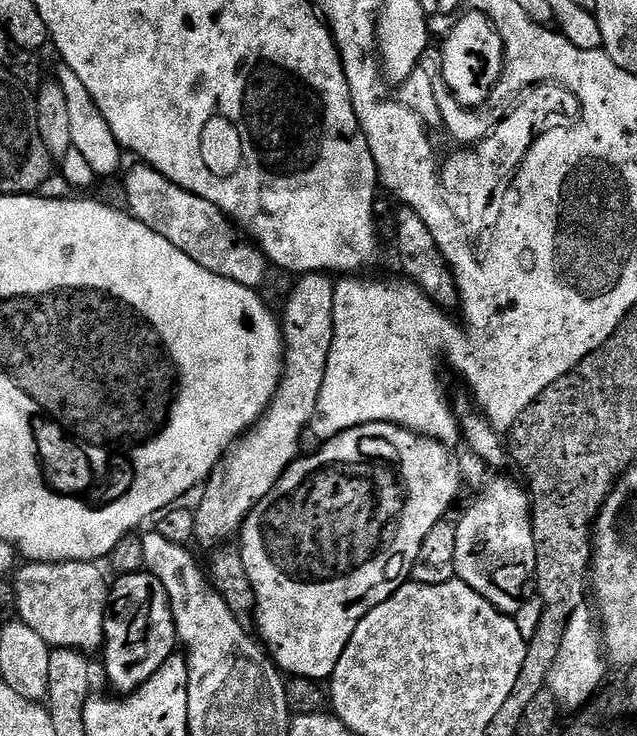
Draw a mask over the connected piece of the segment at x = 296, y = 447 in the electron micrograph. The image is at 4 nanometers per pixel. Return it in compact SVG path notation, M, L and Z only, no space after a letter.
M309 272L293 283L292 293L282 309L284 366L280 384L263 412L224 453L208 479L203 481L200 505L194 508L195 539L204 544L219 545L228 535L239 533L240 525L252 505L276 484L276 479L301 455L300 439L309 431L316 414L322 378L326 374L326 358L334 338L332 289L334 280L323 272Z

